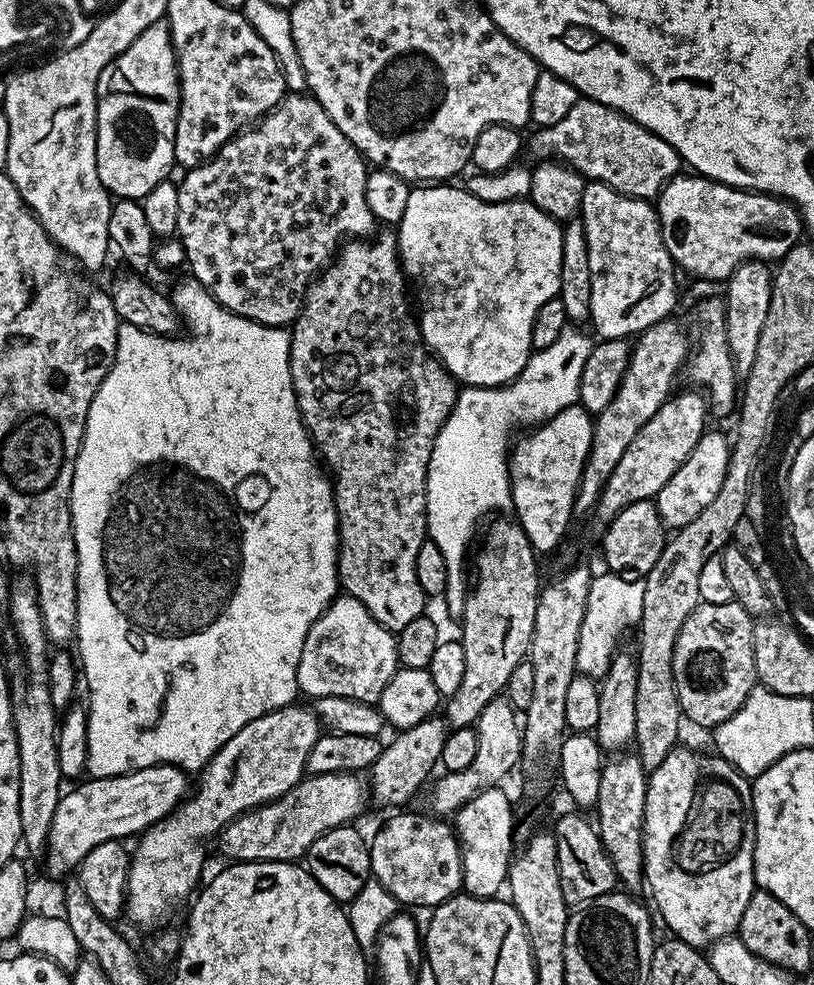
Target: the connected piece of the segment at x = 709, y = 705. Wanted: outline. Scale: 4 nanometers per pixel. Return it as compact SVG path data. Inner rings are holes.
M735 600L725 604L701 602L690 618L682 622L678 642L674 642L674 686L687 723L715 730L743 706L753 688L757 687L753 623L754 617L746 614Z

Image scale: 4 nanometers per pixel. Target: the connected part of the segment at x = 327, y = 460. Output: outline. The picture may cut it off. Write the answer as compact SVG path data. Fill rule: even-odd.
M388 234L388 236L379 236L380 235L377 235L375 239L371 241L371 243L373 242L372 245L368 245L368 242L365 242L360 238L345 243L343 247L339 249L338 255L335 259L329 263L328 267L323 269L319 277L308 285L308 290L304 294L304 305L300 307L300 312L290 328L290 335L292 338L292 341L290 342L290 378L292 379L292 385L294 386L296 404L300 407L300 417L304 419L304 426L308 429L309 436L312 437L315 451L318 453L323 467L327 469L331 476L332 495L336 497L336 521L340 527L340 552L336 555L336 575L340 578L340 588L343 589L347 595L358 598L358 602L362 602L362 606L366 606L366 610L370 610L370 614L377 622L379 622L379 624L386 626L389 632L395 634L402 630L402 626L407 626L409 622L414 622L414 618L425 615L426 612L426 608L424 608L426 597L422 590L422 586L418 586L418 574L414 570L414 562L418 562L418 550L424 544L425 539L428 536L428 463L432 461L432 451L436 445L436 439L440 433L440 427L447 422L449 414L452 413L452 407L456 405L458 384L457 381L452 379L449 372L445 370L444 365L441 364L435 356L429 353L428 349L424 346L423 340L420 339L420 325L417 317L414 315L413 309L412 312L408 309L408 292L404 289L404 284L406 285L406 277L404 275L404 269L400 266L400 257L396 251L395 235Z

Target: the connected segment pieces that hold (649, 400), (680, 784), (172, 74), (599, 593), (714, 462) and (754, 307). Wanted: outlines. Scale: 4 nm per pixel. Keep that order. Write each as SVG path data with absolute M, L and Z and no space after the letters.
M669 318L650 326L640 333L632 344L632 357L626 366L626 374L606 410L602 410L594 420L592 430L592 449L586 458L586 466L582 470L580 485L576 491L575 511L591 513L599 501L599 496L606 486L607 479L614 472L615 466L626 453L634 436L642 430L650 418L658 414L658 410L673 395L672 387L676 384L676 375L681 375L690 351L690 336L680 329L676 318Z
M677 746L677 747L675 747L675 748L673 748L673 749L672 749L672 752L671 752L671 753L670 753L670 754L666 754L666 762L662 762L662 766L658 766L658 767L657 767L657 768L653 768L653 769L651 769L651 772L650 772L650 775L649 775L649 777L648 777L648 789L647 789L647 790L646 790L646 814L645 814L645 815L644 815L644 879L645 879L645 881L646 881L646 888L649 888L649 890L650 890L650 891L652 891L652 900L653 900L653 902L654 902L654 903L656 903L656 908L657 908L657 909L656 909L656 908L655 908L655 911L656 911L656 912L657 912L657 913L658 913L658 916L659 916L659 912L658 912L658 911L660 911L660 916L661 916L661 918L662 918L662 919L664 919L664 924L665 924L665 926L666 926L666 927L668 927L668 928L669 928L669 930L670 930L670 931L672 931L672 932L669 932L669 933L671 933L671 935L672 935L672 936L673 936L673 937L675 937L675 939L677 939L677 940L681 940L681 941L682 941L682 942L686 942L686 943L687 943L687 944L689 944L689 945L690 945L690 946L694 946L694 947L695 947L695 948L698 948L698 949L701 949L701 950L704 950L704 949L707 949L707 948L708 948L708 947L709 947L709 946L711 946L711 945L713 945L713 944L715 944L715 943L716 943L716 941L718 941L718 940L722 940L722 939L726 939L726 938L728 938L728 937L731 937L731 936L732 936L732 935L733 935L733 933L735 933L735 932L736 932L736 931L737 931L737 929L739 929L739 926L740 926L740 923L741 923L741 922L742 922L742 914L743 914L743 913L744 913L744 912L745 912L745 911L746 911L746 902L750 902L750 898L751 898L751 897L752 897L752 894L753 894L753 892L755 892L755 891L757 891L757 887L756 887L756 879L755 879L755 878L754 878L754 846L755 846L755 845L756 845L756 823L755 823L755 822L754 822L754 810L753 810L753 809L752 809L752 785L751 785L751 783L750 783L750 780L749 780L749 777L747 777L747 776L743 776L743 774L742 774L742 773L741 773L741 772L740 772L740 771L738 771L738 770L737 770L737 769L736 769L736 767L734 767L734 765L733 765L733 764L731 764L731 763L730 763L730 762L726 762L726 761L725 761L725 760L724 760L724 759L723 759L723 758L721 758L721 757L720 757L720 755L718 755L718 754L711 754L711 755L712 755L712 756L703 756L703 754L702 754L702 753L700 753L700 752L695 752L695 750L694 750L694 749L692 749L692 748L684 748L684 747L685 747L685 746Z
M167 23L151 24L146 26L146 30L142 30L142 34L138 34L138 38L134 38L134 42L130 42L130 46L126 46L126 50L120 56L106 65L96 83L96 169L98 170L98 178L113 197L143 201L144 196L150 194L150 190L154 190L154 186L158 186L164 180L169 179L170 173L168 171L174 168L176 164L174 134L176 133L176 119L179 109L180 75L176 65L176 51L172 45L172 35Z
M607 570L601 572L601 576L597 575L590 586L590 594L586 600L586 618L582 620L582 634L576 659L577 669L583 675L593 678L603 678L607 675L612 657L621 647L620 635L628 627L631 629L639 625L644 593L643 579L625 578Z
M705 431L690 456L656 494L654 503L660 515L660 523L665 529L679 530L682 526L694 522L694 518L698 518L698 514L702 514L702 510L706 510L706 506L714 502L718 490L722 490L731 453L729 437L724 437L720 432Z
M747 260L729 274L723 285L723 288L725 287L722 299L724 301L726 342L730 346L730 354L737 373L747 374L754 366L754 357L758 355L758 338L762 334L766 314L770 314L773 275L773 269L765 261Z

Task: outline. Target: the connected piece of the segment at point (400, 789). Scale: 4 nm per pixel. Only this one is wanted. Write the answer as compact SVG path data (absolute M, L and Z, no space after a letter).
M439 715L427 716L418 726L406 728L395 733L389 744L385 743L380 750L380 756L372 763L370 775L370 796L384 808L396 810L407 800L412 800L420 792L424 783L429 783L428 775L440 764L442 746L446 746L446 738L450 729Z

